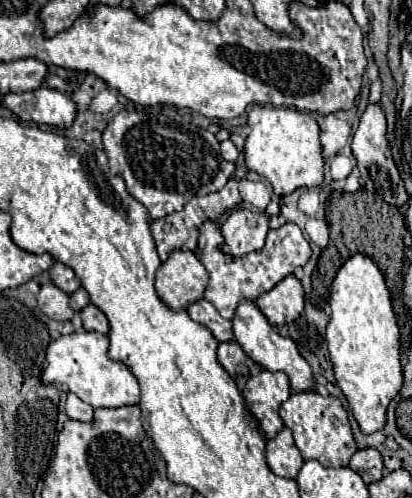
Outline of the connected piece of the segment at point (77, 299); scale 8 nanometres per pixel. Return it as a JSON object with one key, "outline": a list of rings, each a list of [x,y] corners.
{"outline":[[[80,287],[76,293],[72,293],[72,295],[70,295],[70,309],[72,309],[72,311],[76,311],[76,313],[78,313],[78,311],[82,311],[88,303],[90,303],[88,293],[86,293],[82,287]]]}

